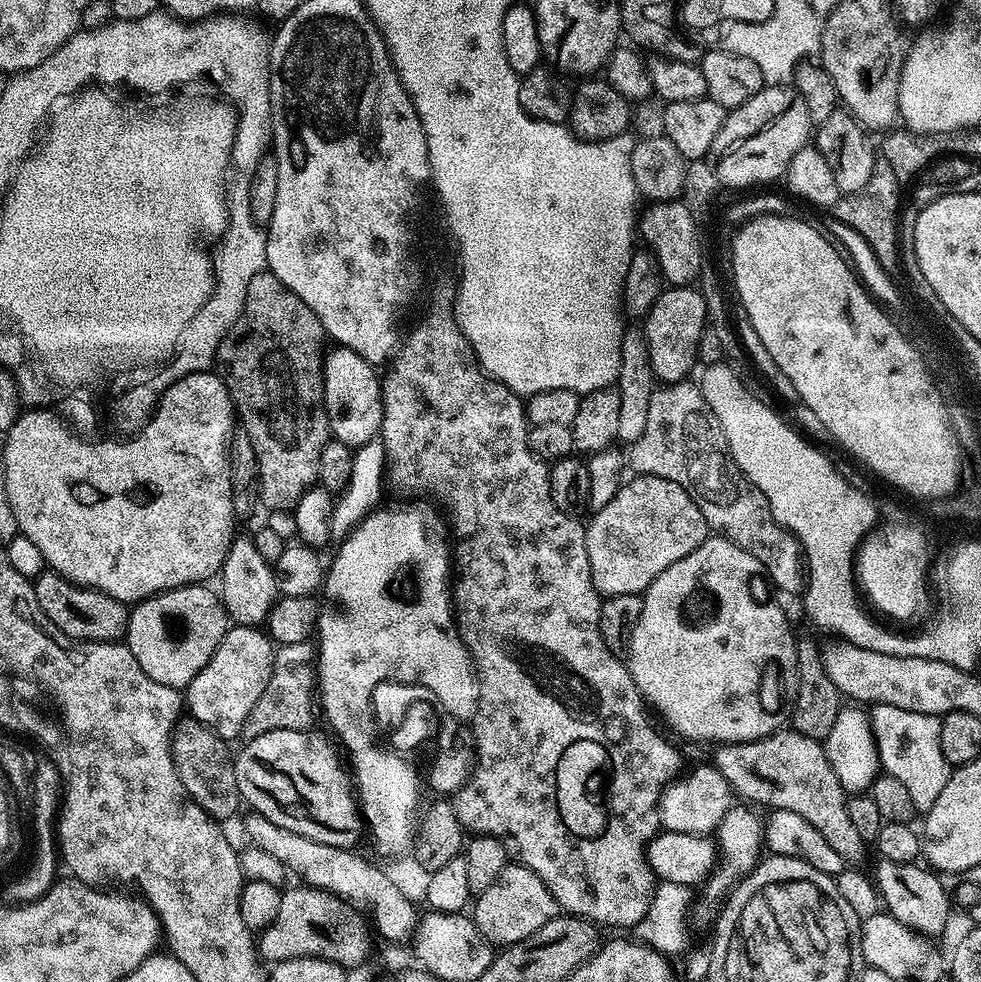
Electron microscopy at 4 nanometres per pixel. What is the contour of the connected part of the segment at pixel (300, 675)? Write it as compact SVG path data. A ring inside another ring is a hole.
M302 642L281 644L275 649L275 654L270 682L266 682L266 690L262 690L250 714L246 714L246 722L240 731L245 741L262 738L262 734L270 734L272 730L307 732L313 727L312 704L314 708L314 689L317 687L316 652L313 645Z

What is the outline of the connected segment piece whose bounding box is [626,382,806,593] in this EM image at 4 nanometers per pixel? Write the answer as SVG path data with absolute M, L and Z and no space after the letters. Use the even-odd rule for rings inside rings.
M695 383L664 384L652 391L646 430L642 430L642 438L627 449L626 464L637 476L657 476L678 482L678 486L694 498L694 506L702 510L709 529L754 554L754 558L762 562L765 577L777 589L799 593L805 587L800 545L774 518L764 495L732 461L726 434Z

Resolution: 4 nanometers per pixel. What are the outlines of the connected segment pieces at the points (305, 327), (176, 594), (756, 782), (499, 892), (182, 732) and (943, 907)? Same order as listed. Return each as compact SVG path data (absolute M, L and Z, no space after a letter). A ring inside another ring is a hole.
M262 271L254 276L246 292L246 302L238 322L222 338L216 351L215 367L224 379L226 390L232 399L239 427L250 434L254 454L258 458L258 478L260 479L261 505L268 512L287 512L296 504L309 488L318 481L318 458L322 446L330 438L328 415L324 409L324 357L326 355L326 333L322 322L270 271Z
M188 584L135 605L128 618L126 643L134 658L138 658L138 666L154 682L184 690L198 670L210 662L229 627L230 617L219 595L204 584Z
M779 728L762 739L751 740L749 743L722 744L715 747L713 767L715 767L724 778L726 778L733 791L750 801L753 805L762 804L770 810L793 810L794 814L801 814L806 822L810 822L816 830L821 831L826 842L830 843L838 854L846 862L852 862L854 858L860 857L866 842L855 829L848 815L848 794L838 782L838 776L830 766L829 758L825 753L823 745L812 738L807 738L801 732L793 728Z
M515 862L509 863L502 874L498 874L498 882L494 882L490 890L475 897L474 907L470 912L472 919L476 921L476 929L493 946L522 942L542 930L542 926L546 926L546 922L550 922L557 914L556 899L554 894L550 894L550 890L546 890L546 882L542 882L542 878L534 874L534 870Z
M188 718L176 727L171 736L172 761L178 770L178 778L182 786L190 794L202 810L217 822L225 822L242 808L240 791L238 790L238 778L236 777L236 762L234 752L229 741L224 740L218 734L214 734L205 724L198 724ZM185 723L185 724L184 724Z
M883 858L877 859L874 879L880 889L880 898L888 915L902 922L915 932L922 932L929 938L936 935L948 924L948 908L950 909L950 892L939 875L931 867L917 862L890 862Z

